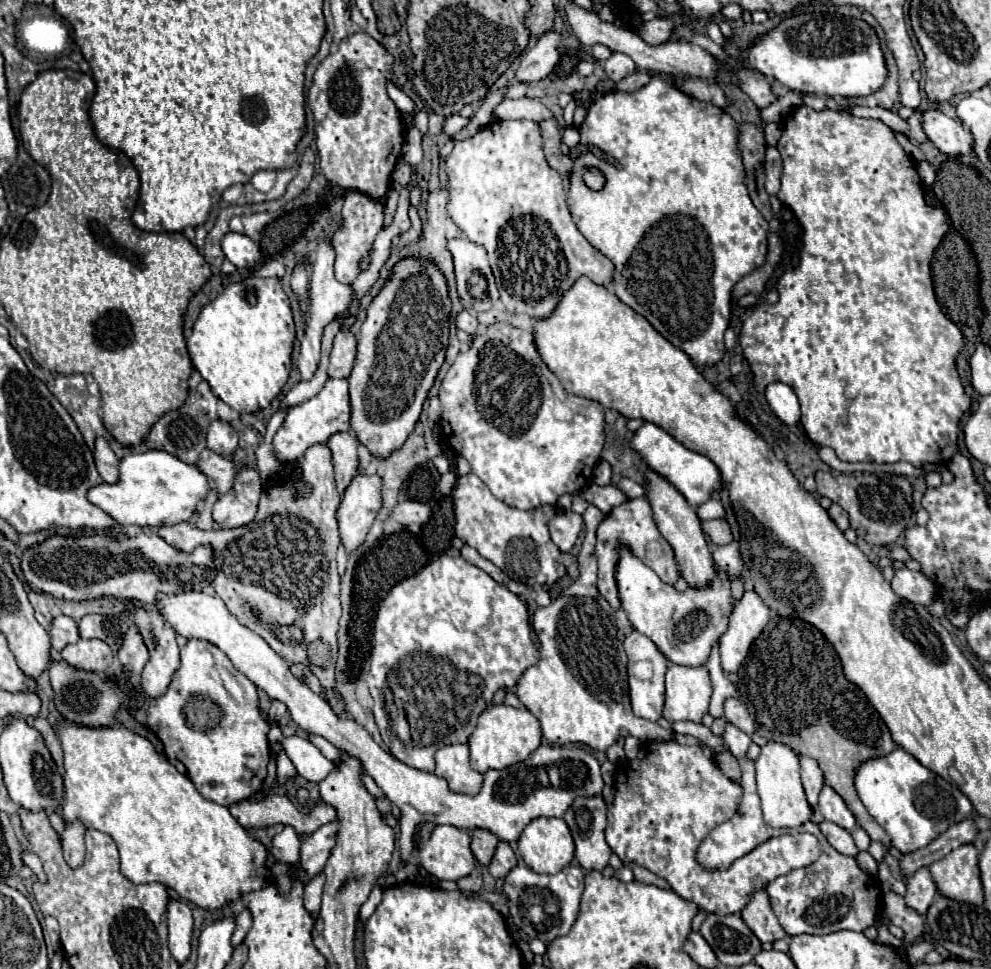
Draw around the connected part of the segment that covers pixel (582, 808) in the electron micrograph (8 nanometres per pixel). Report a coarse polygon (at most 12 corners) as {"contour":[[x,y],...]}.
{"contour":[[602,796],[576,798],[564,814],[584,870],[604,870]]}

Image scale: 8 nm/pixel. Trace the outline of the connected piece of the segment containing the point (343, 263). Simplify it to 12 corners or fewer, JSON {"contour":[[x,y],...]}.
{"contour":[[346,190],[336,280],[352,284],[384,228],[384,202]]}

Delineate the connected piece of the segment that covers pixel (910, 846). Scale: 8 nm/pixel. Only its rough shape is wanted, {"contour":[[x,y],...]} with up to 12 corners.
{"contour":[[902,748],[854,784],[902,854],[972,812],[958,788]]}

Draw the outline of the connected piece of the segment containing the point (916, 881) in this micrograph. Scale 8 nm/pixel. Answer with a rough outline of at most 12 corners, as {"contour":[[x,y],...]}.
{"contour":[[928,868],[908,878],[904,902],[926,914],[938,894]]}

